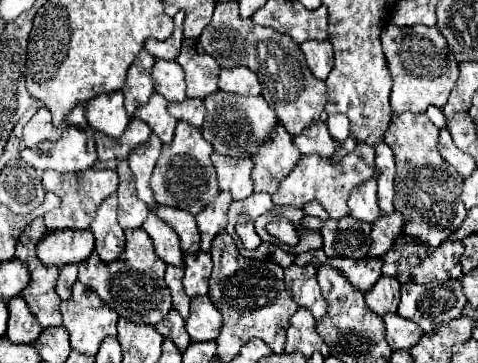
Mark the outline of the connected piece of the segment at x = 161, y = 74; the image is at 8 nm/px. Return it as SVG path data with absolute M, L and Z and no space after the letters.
M158 59L152 69L152 81L156 91L166 101L182 101L186 99L184 91L184 73L182 67L176 61L164 61Z

